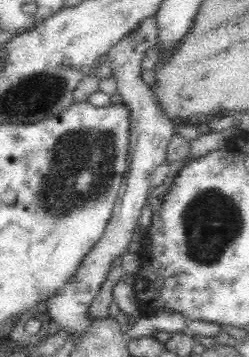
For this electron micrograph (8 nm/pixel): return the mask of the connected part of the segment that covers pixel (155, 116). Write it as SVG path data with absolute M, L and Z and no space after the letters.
M154 16L144 19L107 52L108 64L113 72L112 76L116 78L117 92L131 112L127 168L113 207L112 217L106 224L102 237L82 260L76 274L63 287L60 287L60 290L56 290L56 294L52 298L48 298L44 306L51 320L54 320L60 329L66 331L68 335L78 334L78 341L91 326L90 317L86 312L88 312L90 304L94 302L94 298L98 296L102 283L112 268L112 263L116 258L121 259L128 251L128 244L139 224L138 219L147 202L147 195L152 190L150 186L152 173L157 166L166 161L166 148L168 148L170 138L175 135L175 121L160 108L159 100L141 76L142 57L146 50L157 45L157 41L157 20Z

